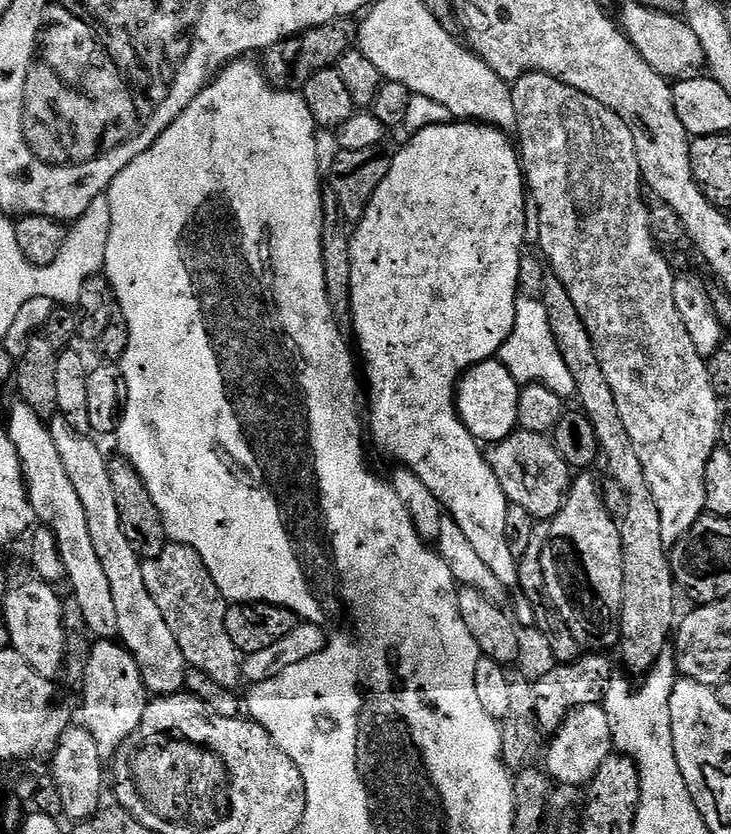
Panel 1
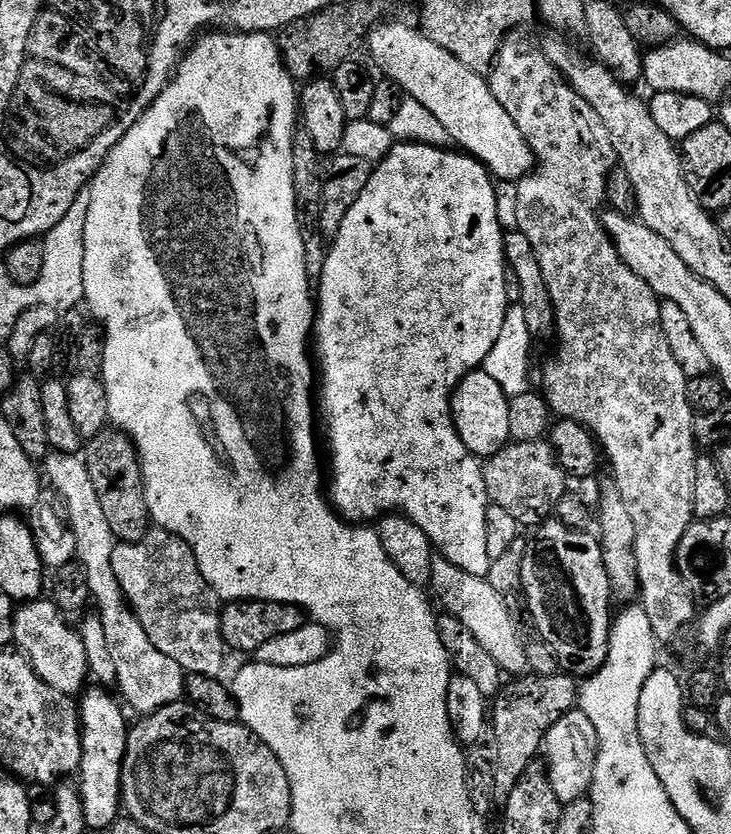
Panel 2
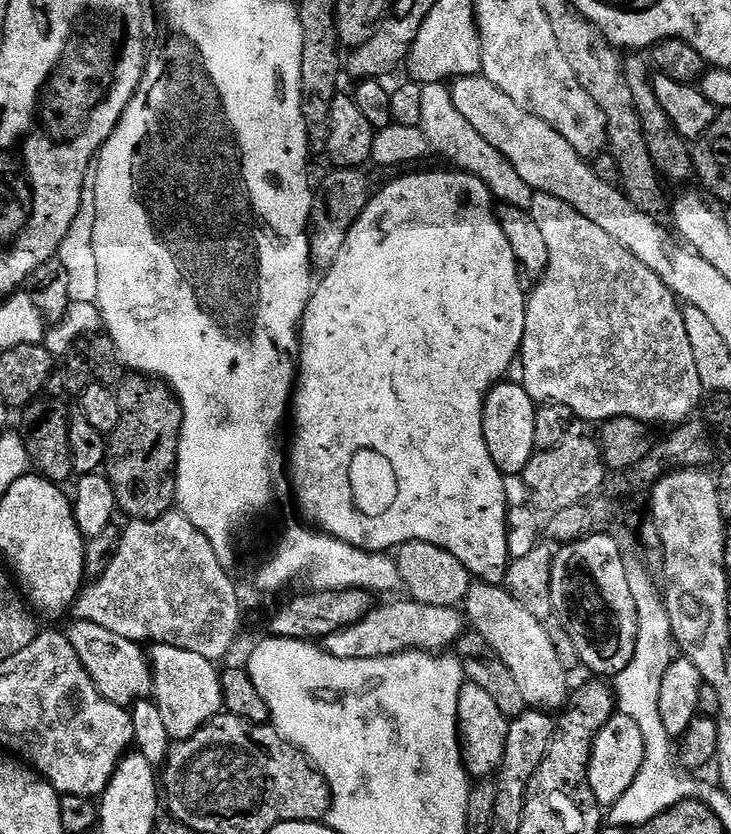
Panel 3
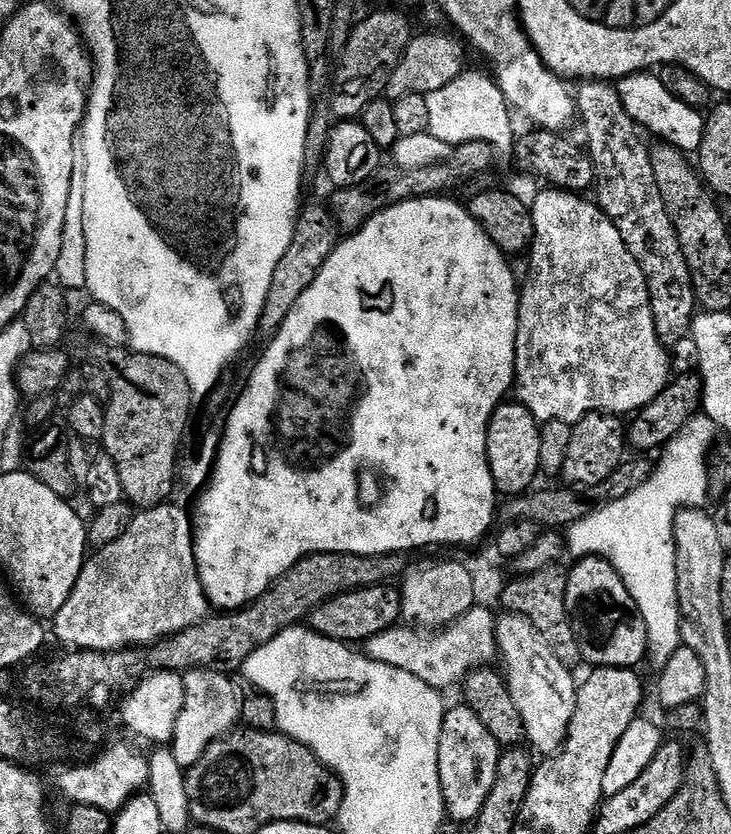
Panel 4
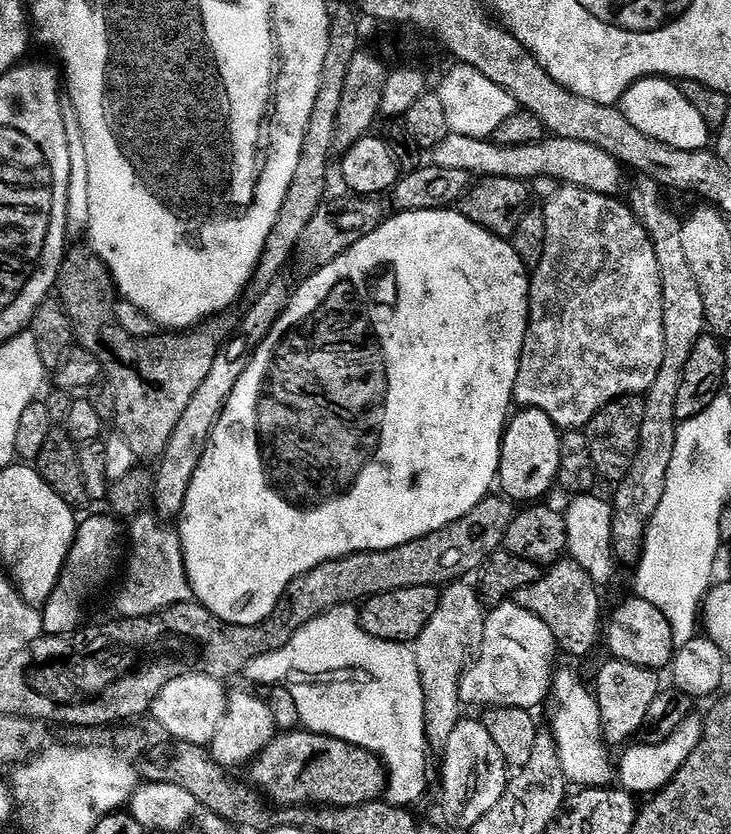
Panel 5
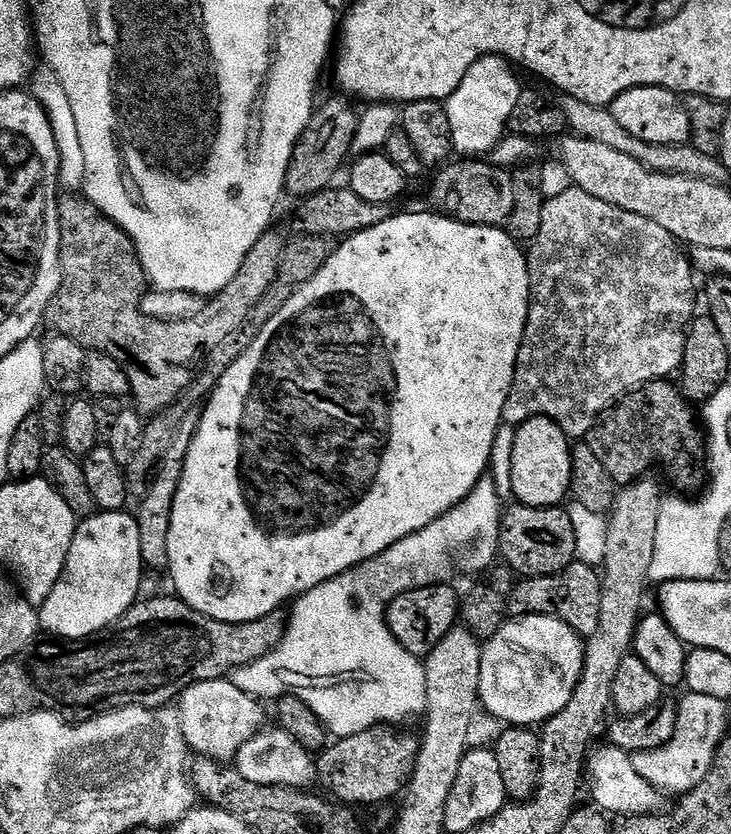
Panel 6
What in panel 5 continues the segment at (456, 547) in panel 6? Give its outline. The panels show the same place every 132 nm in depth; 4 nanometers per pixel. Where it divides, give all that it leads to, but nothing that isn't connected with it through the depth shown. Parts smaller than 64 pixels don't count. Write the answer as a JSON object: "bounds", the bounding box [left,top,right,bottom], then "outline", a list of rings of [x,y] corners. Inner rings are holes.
{"bounds":[242,606,430,806],"outline":[[[344,606],[333,608],[331,612],[319,616],[317,620],[311,620],[309,624],[303,624],[301,628],[293,631],[290,642],[286,642],[281,648],[270,654],[254,658],[254,662],[250,662],[242,669],[242,676],[245,676],[248,680],[253,680],[256,684],[281,684],[288,691],[288,696],[292,699],[297,714],[304,719],[303,727],[307,731],[313,732],[317,736],[328,736],[334,740],[343,740],[344,743],[351,744],[354,748],[363,748],[364,751],[382,758],[387,771],[390,773],[386,780],[387,803],[392,806],[412,806],[410,804],[414,803],[428,788],[428,748],[430,748],[430,741],[425,732],[424,690],[420,681],[420,668],[416,665],[416,654],[412,650],[408,650],[408,652],[388,652],[389,645],[385,641],[375,640],[370,634],[366,634],[355,619],[348,620],[348,612],[349,609]]]}

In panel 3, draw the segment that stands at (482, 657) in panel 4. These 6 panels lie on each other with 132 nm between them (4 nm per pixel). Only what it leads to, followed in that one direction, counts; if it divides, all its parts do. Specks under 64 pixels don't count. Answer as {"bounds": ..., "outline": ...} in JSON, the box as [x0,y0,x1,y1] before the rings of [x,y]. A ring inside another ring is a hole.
{"bounds":[326,598,466,660],"outline":[[[411,598],[396,600],[393,604],[373,607],[366,618],[338,630],[326,638],[326,650],[334,658],[351,660],[369,660],[396,656],[399,652],[443,653],[451,649],[456,641],[466,632],[465,613],[459,607],[443,608],[426,606]]]}

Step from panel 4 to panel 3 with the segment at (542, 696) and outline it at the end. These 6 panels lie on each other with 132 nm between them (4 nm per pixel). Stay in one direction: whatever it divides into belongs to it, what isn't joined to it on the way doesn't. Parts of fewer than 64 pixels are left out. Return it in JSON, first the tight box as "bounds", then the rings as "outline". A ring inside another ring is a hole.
{"bounds":[462,581,570,710],"outline":[[[475,581],[462,605],[469,625],[495,651],[513,675],[527,707],[536,710],[561,709],[570,695],[568,669],[554,648],[552,636],[545,623],[540,621],[501,585]]]}

